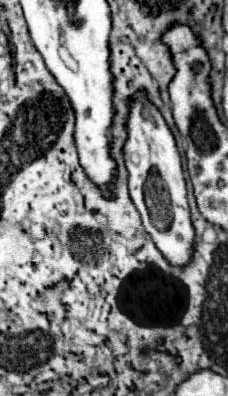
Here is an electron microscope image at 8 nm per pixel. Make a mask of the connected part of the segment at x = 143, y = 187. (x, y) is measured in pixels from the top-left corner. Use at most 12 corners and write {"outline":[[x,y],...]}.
{"outline":[[138,93],[124,161],[156,249],[190,265],[196,239],[180,153]]}

